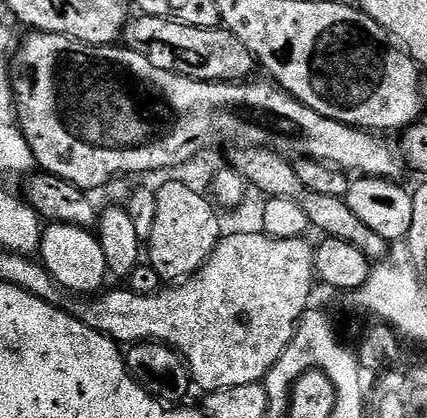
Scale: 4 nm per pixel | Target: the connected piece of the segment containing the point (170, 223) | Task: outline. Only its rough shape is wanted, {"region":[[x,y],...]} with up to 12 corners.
{"region":[[178,180],[157,189],[148,263],[199,272],[222,239],[215,205]]}

